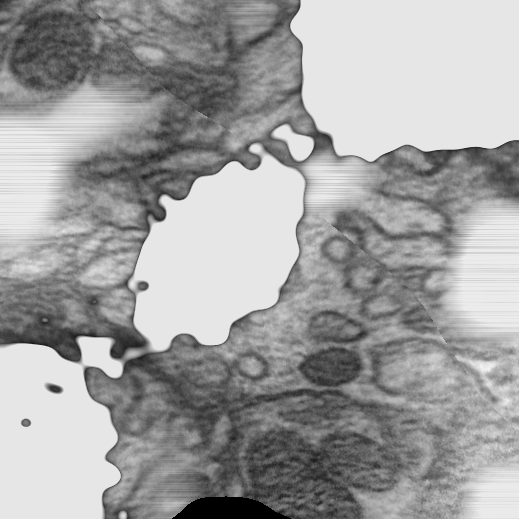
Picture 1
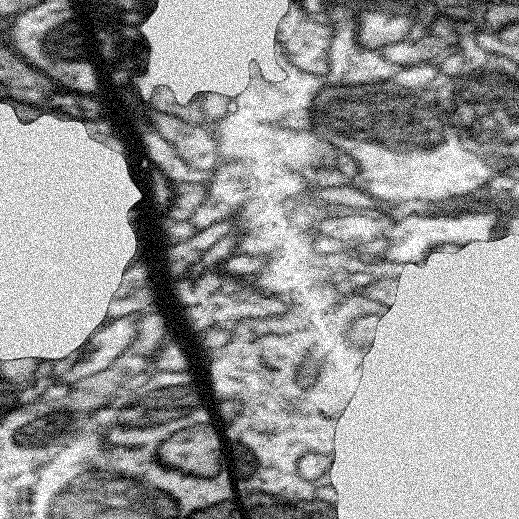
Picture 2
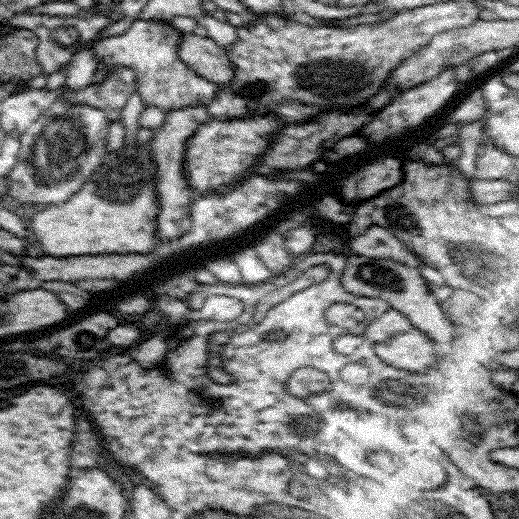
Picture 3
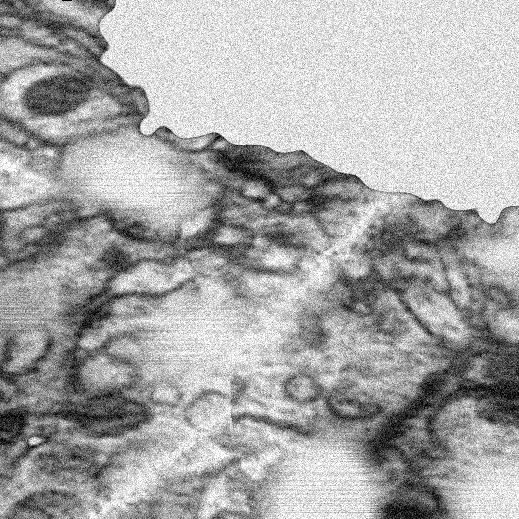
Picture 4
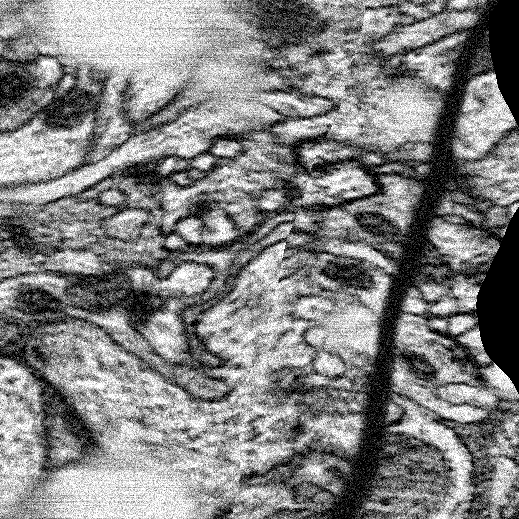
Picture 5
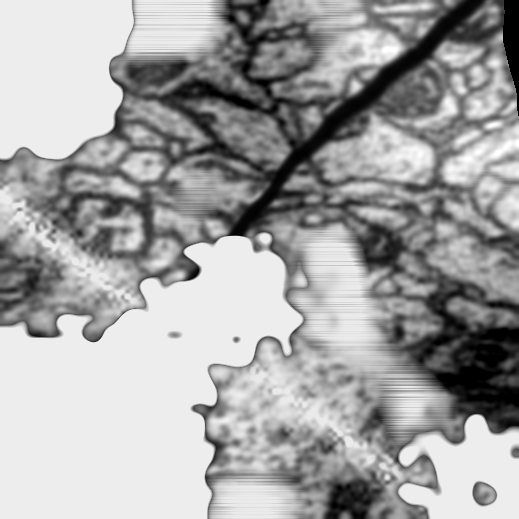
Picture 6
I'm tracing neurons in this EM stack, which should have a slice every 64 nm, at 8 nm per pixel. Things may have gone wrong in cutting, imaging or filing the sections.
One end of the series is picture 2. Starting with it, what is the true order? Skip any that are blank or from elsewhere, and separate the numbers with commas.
2, 1, 4, 6, 3, 5

